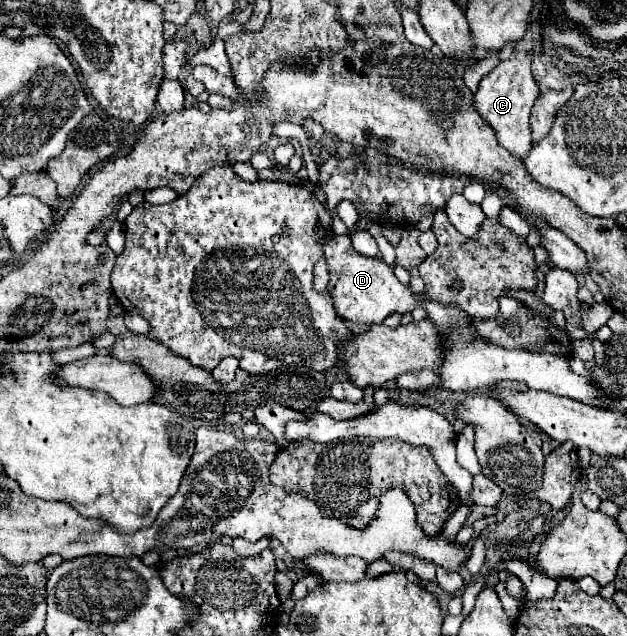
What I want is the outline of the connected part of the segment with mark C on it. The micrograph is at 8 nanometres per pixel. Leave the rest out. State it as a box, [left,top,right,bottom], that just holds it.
[474,32,538,158]

